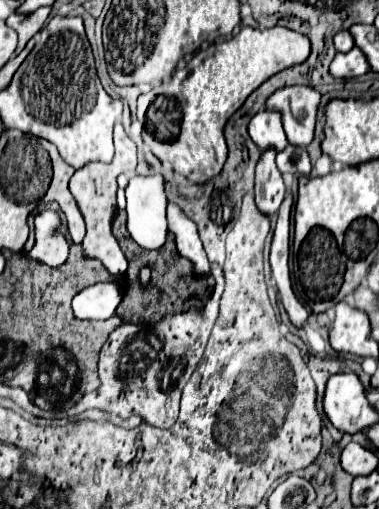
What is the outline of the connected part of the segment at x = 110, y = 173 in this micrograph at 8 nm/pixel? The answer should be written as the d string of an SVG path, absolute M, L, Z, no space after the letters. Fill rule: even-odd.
M118 123L114 127L114 161L104 165L104 163L88 163L86 167L78 169L70 181L68 181L68 189L74 195L78 209L84 217L86 223L86 237L84 237L84 255L88 257L96 257L104 263L104 267L112 273L112 275L124 275L128 269L128 261L116 241L116 237L112 235L112 219L116 215L116 177L120 173L130 173L136 169L136 145L134 141L124 133L122 125Z

